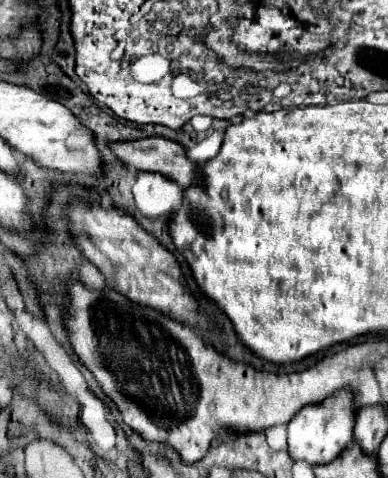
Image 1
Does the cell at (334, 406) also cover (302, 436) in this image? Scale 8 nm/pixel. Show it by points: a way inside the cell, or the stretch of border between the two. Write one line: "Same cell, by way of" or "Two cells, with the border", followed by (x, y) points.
Same cell, by way of (318, 418)

